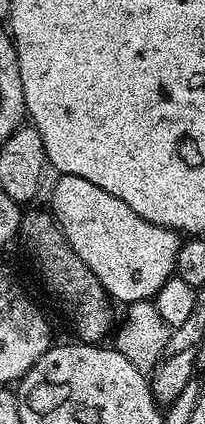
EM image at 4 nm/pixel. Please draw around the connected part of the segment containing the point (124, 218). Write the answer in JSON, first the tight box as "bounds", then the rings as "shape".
{"bounds":[50,173,181,303],"shape":[[[65,173],[55,178],[56,186],[52,189],[52,205],[50,212],[56,218],[56,224],[66,235],[72,250],[94,271],[98,283],[108,293],[113,302],[131,303],[134,301],[150,301],[155,298],[159,289],[166,284],[176,271],[176,256],[180,250],[181,234],[175,229],[167,229],[158,223],[150,223],[150,219],[142,219],[138,211],[126,207],[118,195],[110,195],[110,191],[102,191],[102,187],[90,183],[90,179],[82,179],[78,175]]]}

